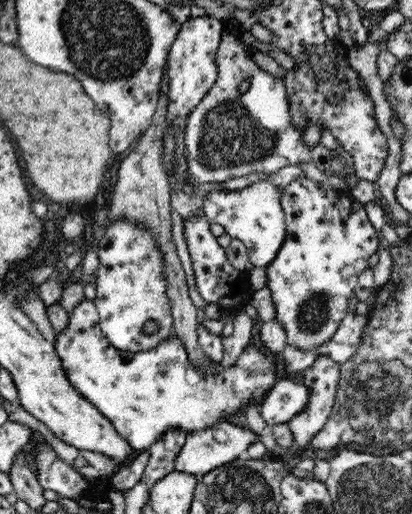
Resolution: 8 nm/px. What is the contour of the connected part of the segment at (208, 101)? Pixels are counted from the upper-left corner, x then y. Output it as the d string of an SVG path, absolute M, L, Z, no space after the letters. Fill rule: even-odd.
M223 22L221 43L219 43L216 63L219 69L214 87L207 93L202 103L187 117L185 148L187 148L187 168L195 183L222 183L227 179L241 177L253 172L275 173L287 165L311 163L311 149L305 144L302 133L293 128L289 111L289 101L285 84L279 78L259 68L251 58L251 48L241 42L243 29L237 23ZM250 81L249 90L241 94L239 85Z

